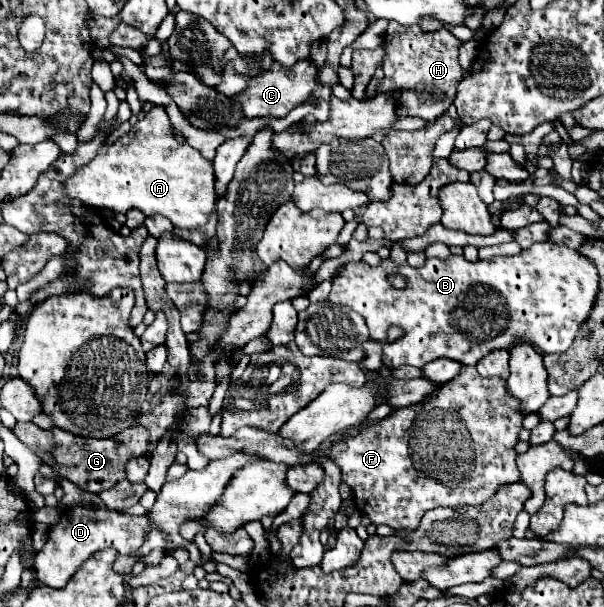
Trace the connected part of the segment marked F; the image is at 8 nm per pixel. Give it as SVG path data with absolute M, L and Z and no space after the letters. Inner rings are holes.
M465 366L461 372L459 372L459 376L455 376L453 380L449 380L443 388L439 388L439 390L435 390L435 394L433 396L429 396L427 398L429 400L429 404L425 406L425 408L429 408L429 410L425 410L423 408L423 402L421 404L417 404L417 406L407 406L407 408L397 408L397 410L393 410L387 418L383 418L383 420L379 420L379 422L375 422L375 424L371 424L369 428L365 428L365 430L361 430L359 434L355 434L355 436L351 436L351 438L347 438L347 440L343 440L343 442L339 442L339 444L335 444L333 448L331 448L331 458L327 458L321 466L323 466L323 470L325 470L325 480L311 492L311 506L307 508L307 512L303 512L303 536L301 536L301 540L299 540L299 544L291 550L291 560L293 560L293 564L299 568L299 566L305 566L305 568L309 568L309 566L317 566L319 564L319 560L323 558L323 552L325 550L321 550L321 542L319 542L319 532L321 530L325 530L333 520L335 520L335 510L339 510L339 504L341 504L341 496L339 496L339 476L341 476L341 472L343 472L343 482L351 488L351 492L353 492L353 500L355 500L355 506L357 506L357 510L361 512L361 514L365 514L375 526L379 526L379 524L387 524L387 526L391 526L391 528L397 528L397 530L415 530L417 526L419 526L419 520L421 520L421 516L423 516L423 512L425 510L429 510L429 508L435 508L435 506L451 506L451 508L455 508L455 506L461 506L461 504L483 504L485 500L489 500L495 492L497 492L497 488L501 486L501 484L509 484L509 482L517 482L519 480L519 470L517 470L517 466L515 466L515 456L517 456L517 452L515 452L515 444L519 442L519 432L523 430L523 412L519 412L519 400L515 400L507 390L505 390L505 384L503 384L503 380L499 380L499 378L483 378L483 376L479 376L479 372L475 370L475 366Z

